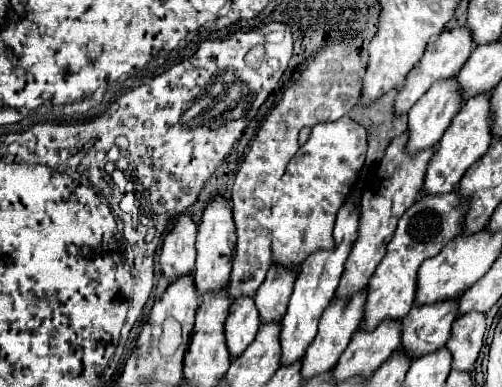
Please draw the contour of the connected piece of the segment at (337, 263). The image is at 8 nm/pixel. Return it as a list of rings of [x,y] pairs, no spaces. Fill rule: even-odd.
[[[353,192],[347,198],[347,202],[343,204],[341,212],[337,214],[337,222],[335,222],[335,230],[333,230],[335,248],[311,254],[309,260],[303,264],[301,272],[297,274],[287,314],[281,320],[281,336],[279,336],[281,338],[281,362],[279,362],[281,366],[299,362],[301,356],[305,356],[305,348],[309,348],[309,344],[313,342],[321,314],[333,300],[333,292],[335,292],[341,272],[343,272],[343,264],[349,256],[349,248],[353,246],[353,242],[357,238],[357,226],[359,226],[359,212],[355,210],[355,192]]]

